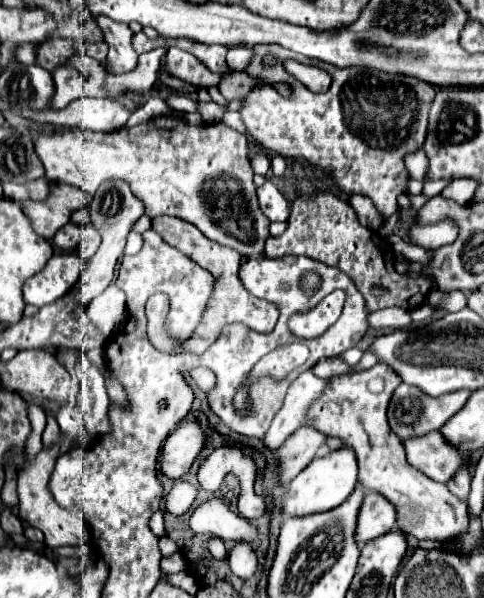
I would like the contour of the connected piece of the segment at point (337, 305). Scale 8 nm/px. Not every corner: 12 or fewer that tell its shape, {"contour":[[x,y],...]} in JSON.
{"contour":[[342,290],[320,305],[290,317],[290,331],[310,339],[322,335],[340,317],[346,300]]}

